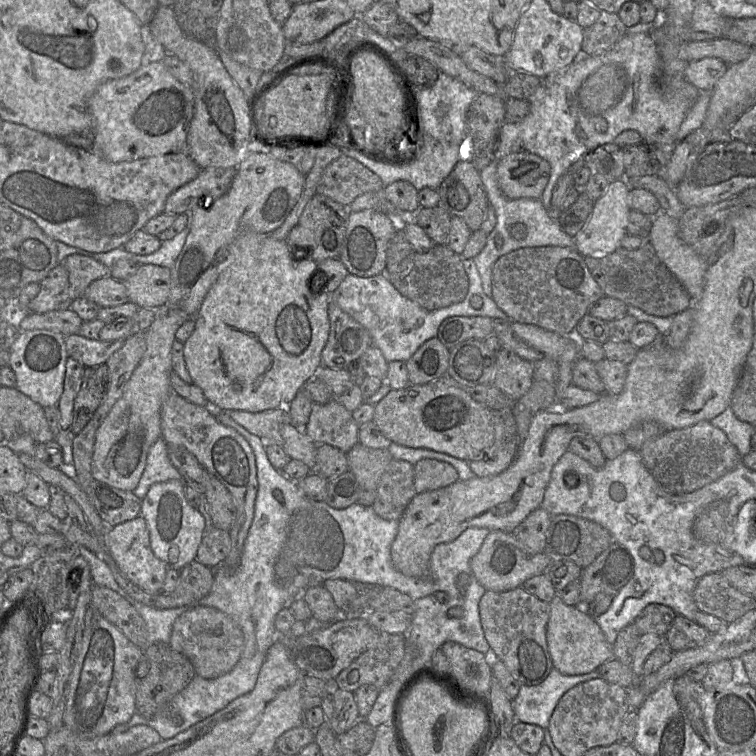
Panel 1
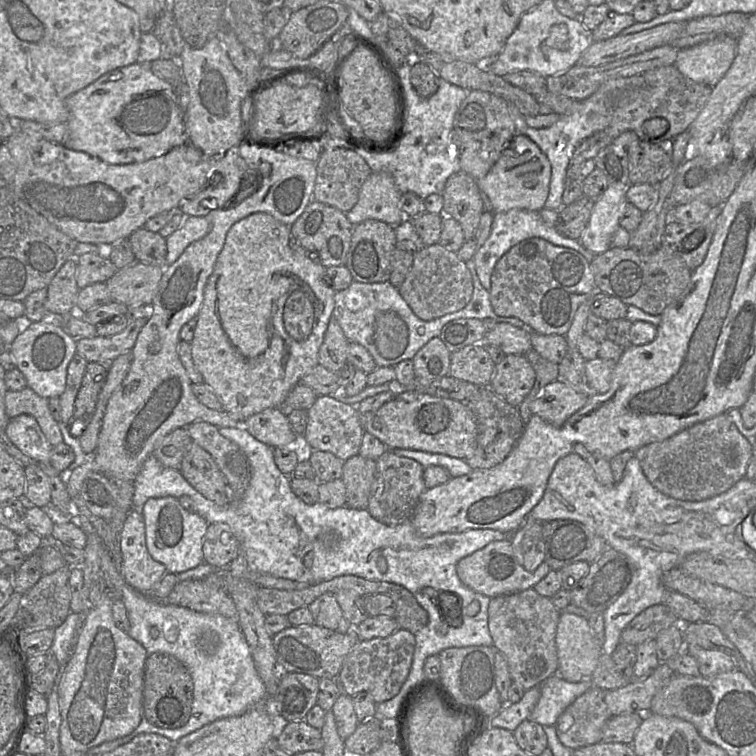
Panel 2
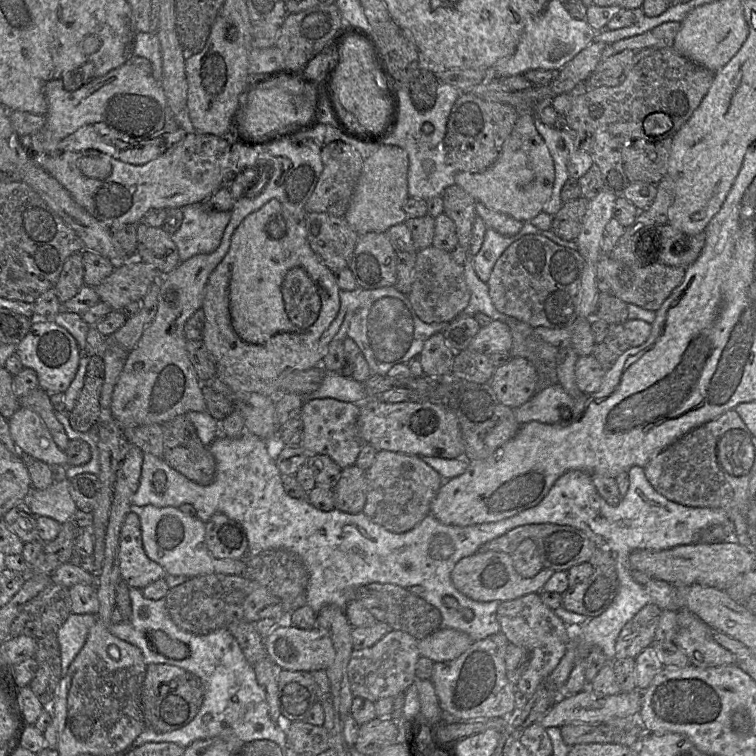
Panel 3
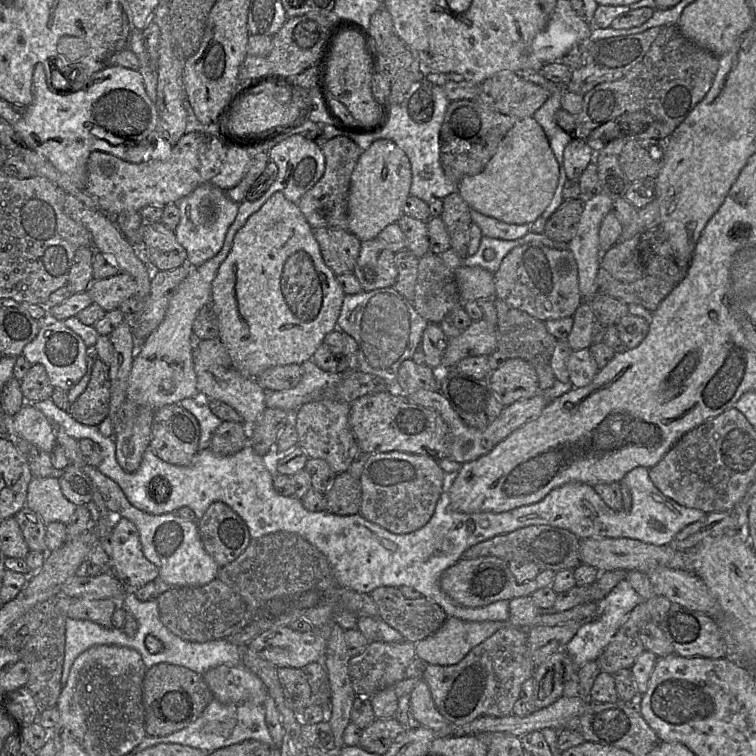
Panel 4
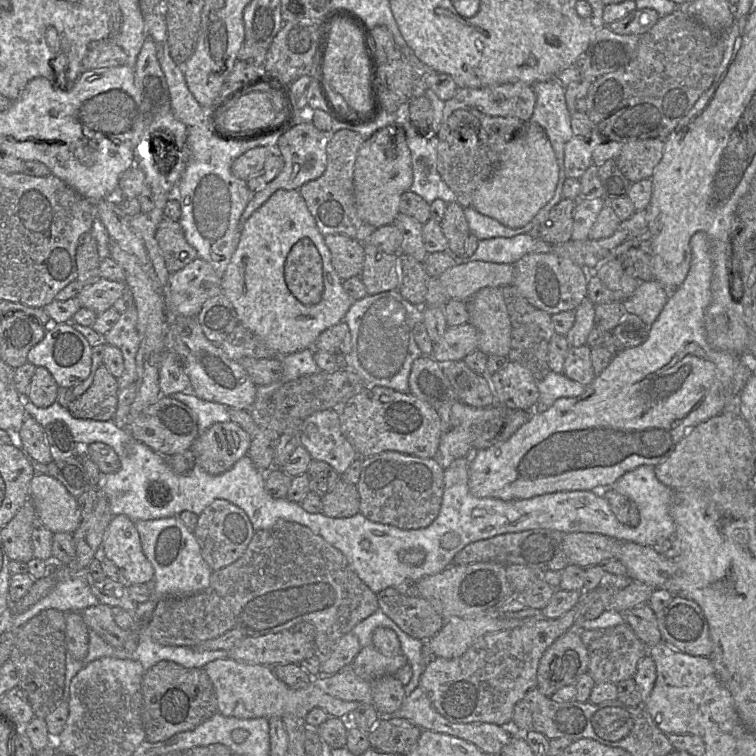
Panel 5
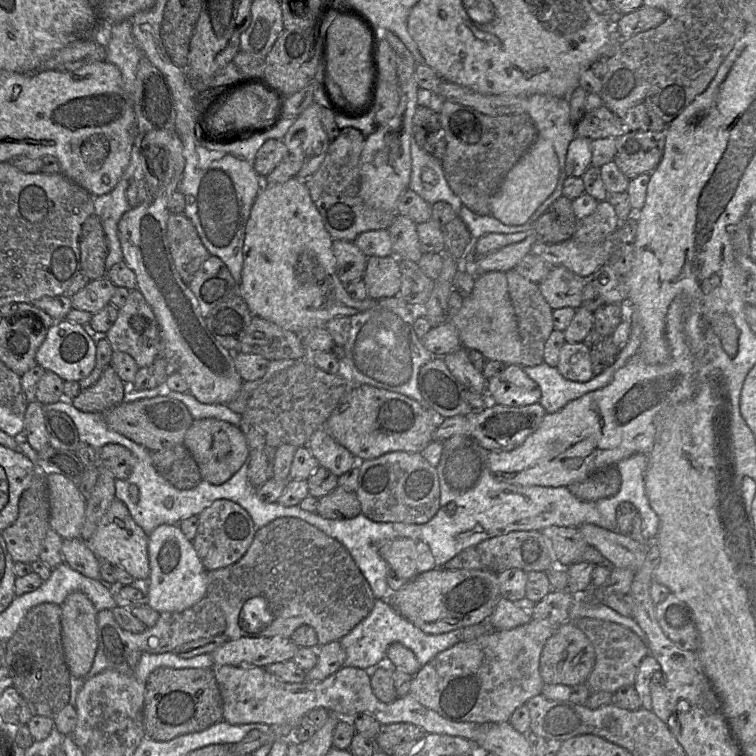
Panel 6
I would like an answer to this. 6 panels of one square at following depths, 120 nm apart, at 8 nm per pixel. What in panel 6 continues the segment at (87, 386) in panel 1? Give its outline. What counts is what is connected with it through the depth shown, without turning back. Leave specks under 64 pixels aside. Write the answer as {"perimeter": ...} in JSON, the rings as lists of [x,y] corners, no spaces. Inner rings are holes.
{"perimeter":[[[111,365],[106,366],[99,379],[92,386],[80,390],[71,403],[82,412],[105,413],[123,402],[125,384]]]}

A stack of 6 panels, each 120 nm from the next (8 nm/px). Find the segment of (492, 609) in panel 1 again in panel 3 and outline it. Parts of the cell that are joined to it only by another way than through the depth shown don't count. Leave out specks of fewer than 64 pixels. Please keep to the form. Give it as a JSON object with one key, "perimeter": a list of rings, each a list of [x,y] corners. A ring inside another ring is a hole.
{"perimeter":[[[538,592],[501,601],[496,617],[500,624],[500,632],[506,636],[509,643],[522,646],[530,653],[529,664],[520,676],[516,688],[526,696],[531,696],[560,662],[573,638],[572,631],[542,602]]]}

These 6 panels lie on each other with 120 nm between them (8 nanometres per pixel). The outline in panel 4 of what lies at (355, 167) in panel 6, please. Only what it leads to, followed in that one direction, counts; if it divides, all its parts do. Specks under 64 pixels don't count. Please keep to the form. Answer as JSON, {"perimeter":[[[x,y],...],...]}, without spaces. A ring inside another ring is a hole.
{"perimeter":[[[336,136],[322,145],[325,171],[297,205],[312,228],[339,228],[348,230],[347,202],[350,178],[361,154],[359,146],[347,136]]]}

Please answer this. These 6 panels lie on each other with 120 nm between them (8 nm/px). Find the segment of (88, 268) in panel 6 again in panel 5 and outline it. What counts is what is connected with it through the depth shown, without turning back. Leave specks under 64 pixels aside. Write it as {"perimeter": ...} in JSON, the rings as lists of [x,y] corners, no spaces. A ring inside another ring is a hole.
{"perimeter":[[[91,232],[83,234],[76,250],[77,280],[83,287],[88,287],[101,278],[100,262],[96,239]]]}

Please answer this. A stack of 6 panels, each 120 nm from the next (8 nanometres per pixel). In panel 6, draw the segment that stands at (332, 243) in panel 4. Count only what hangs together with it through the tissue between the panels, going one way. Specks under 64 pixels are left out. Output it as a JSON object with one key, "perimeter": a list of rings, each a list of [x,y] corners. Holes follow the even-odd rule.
{"perimeter":[[[333,240],[332,251],[336,261],[337,276],[344,285],[362,280],[368,257],[354,242]]]}

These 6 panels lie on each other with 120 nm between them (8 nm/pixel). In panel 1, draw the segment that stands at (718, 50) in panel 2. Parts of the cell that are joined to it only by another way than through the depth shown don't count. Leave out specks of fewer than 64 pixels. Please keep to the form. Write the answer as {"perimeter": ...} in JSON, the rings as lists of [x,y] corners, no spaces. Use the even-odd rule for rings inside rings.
{"perimeter":[[[705,57],[687,64],[684,76],[700,92],[711,92],[727,72],[728,65],[718,58]]]}

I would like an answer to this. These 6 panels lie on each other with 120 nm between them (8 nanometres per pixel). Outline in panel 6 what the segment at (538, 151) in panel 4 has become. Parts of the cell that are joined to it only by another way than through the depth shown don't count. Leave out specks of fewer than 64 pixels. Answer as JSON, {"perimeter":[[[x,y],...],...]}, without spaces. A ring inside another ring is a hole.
{"perimeter":[[[538,136],[491,198],[490,214],[505,225],[523,225],[553,193],[558,180],[559,161],[555,149],[550,141]]]}

